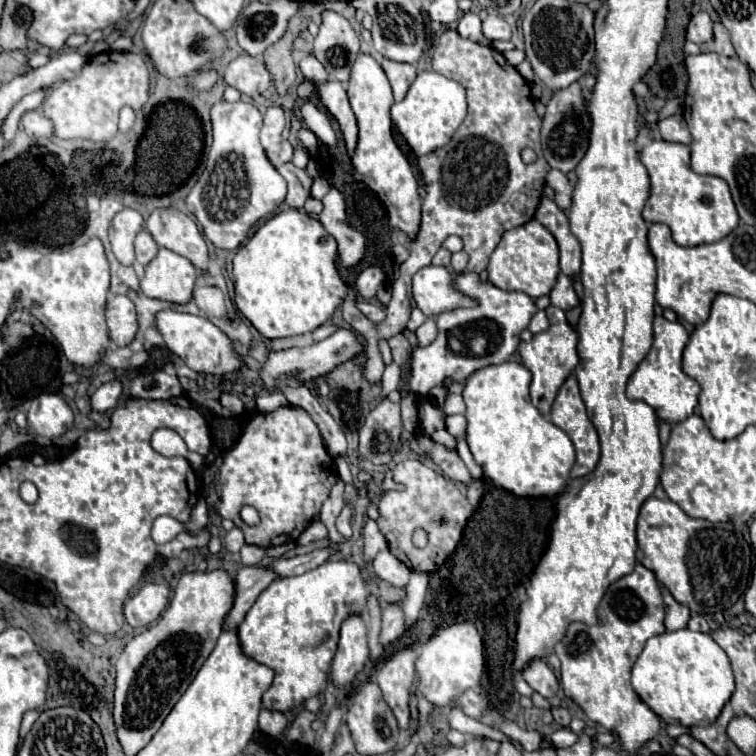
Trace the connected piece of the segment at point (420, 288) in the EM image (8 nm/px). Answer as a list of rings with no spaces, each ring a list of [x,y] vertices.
[[[427,265],[413,275],[413,297],[425,315],[439,315],[455,307],[473,307],[475,301],[451,287],[453,271]]]

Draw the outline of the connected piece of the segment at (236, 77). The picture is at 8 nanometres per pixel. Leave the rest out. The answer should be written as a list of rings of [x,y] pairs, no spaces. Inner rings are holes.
[[[241,53],[229,61],[223,79],[227,85],[239,89],[249,97],[255,93],[263,93],[271,85],[271,73],[265,63],[247,53]]]

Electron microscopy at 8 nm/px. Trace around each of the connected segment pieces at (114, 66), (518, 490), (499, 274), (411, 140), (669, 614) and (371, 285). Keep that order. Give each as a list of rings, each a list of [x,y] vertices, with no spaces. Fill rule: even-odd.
[[[105,51],[91,57],[77,79],[69,79],[57,87],[51,87],[41,105],[41,113],[53,123],[53,133],[59,139],[85,137],[107,141],[117,133],[121,107],[131,105],[135,111],[141,109],[147,101],[147,91],[149,69],[141,55]]]
[[[501,363],[501,365],[489,365],[485,369],[475,371],[463,389],[463,399],[467,405],[465,417],[467,417],[467,443],[475,457],[475,461],[481,465],[485,477],[489,477],[497,487],[511,491],[517,497],[547,497],[557,495],[565,489],[565,479],[569,479],[571,467],[575,463],[575,447],[569,435],[561,431],[557,425],[547,421],[529,399],[529,383],[531,373],[521,363]]]
[[[535,219],[529,223],[509,229],[497,249],[493,251],[489,265],[489,281],[503,291],[521,291],[533,299],[549,295],[559,275],[559,247],[555,237]]]
[[[421,71],[417,79],[411,83],[407,97],[391,107],[393,123],[397,125],[399,133],[405,137],[405,141],[411,145],[417,157],[433,153],[441,149],[445,143],[449,143],[449,139],[465,119],[465,113],[465,89],[457,81],[447,79],[435,71]]]
[[[663,589],[663,601],[665,601],[665,629],[667,631],[683,629],[689,621],[691,611],[685,605],[677,603],[667,589]]]
[[[371,265],[367,269],[361,271],[361,275],[357,277],[355,285],[357,285],[357,291],[363,299],[371,299],[379,287],[379,283],[383,283],[385,279],[385,273],[381,269],[381,265]]]

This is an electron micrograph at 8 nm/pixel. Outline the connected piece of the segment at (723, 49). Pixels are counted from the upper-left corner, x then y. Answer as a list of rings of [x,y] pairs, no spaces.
[[[715,23],[715,39],[713,39],[713,51],[719,53],[719,55],[727,55],[727,57],[733,57],[735,51],[733,51],[733,45],[729,41],[729,33],[727,29],[721,25],[721,23]]]

